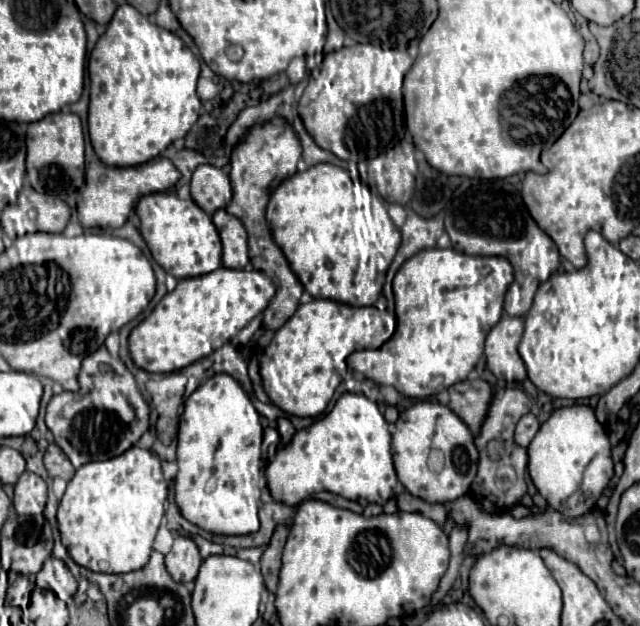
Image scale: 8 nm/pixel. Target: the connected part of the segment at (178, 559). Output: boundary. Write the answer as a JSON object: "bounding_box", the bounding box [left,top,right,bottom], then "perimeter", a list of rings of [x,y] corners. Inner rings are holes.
{"bounding_box":[165,536,203,582],"perimeter":[[[177,536],[171,552],[165,556],[167,572],[175,582],[193,582],[203,558],[191,538]]]}

